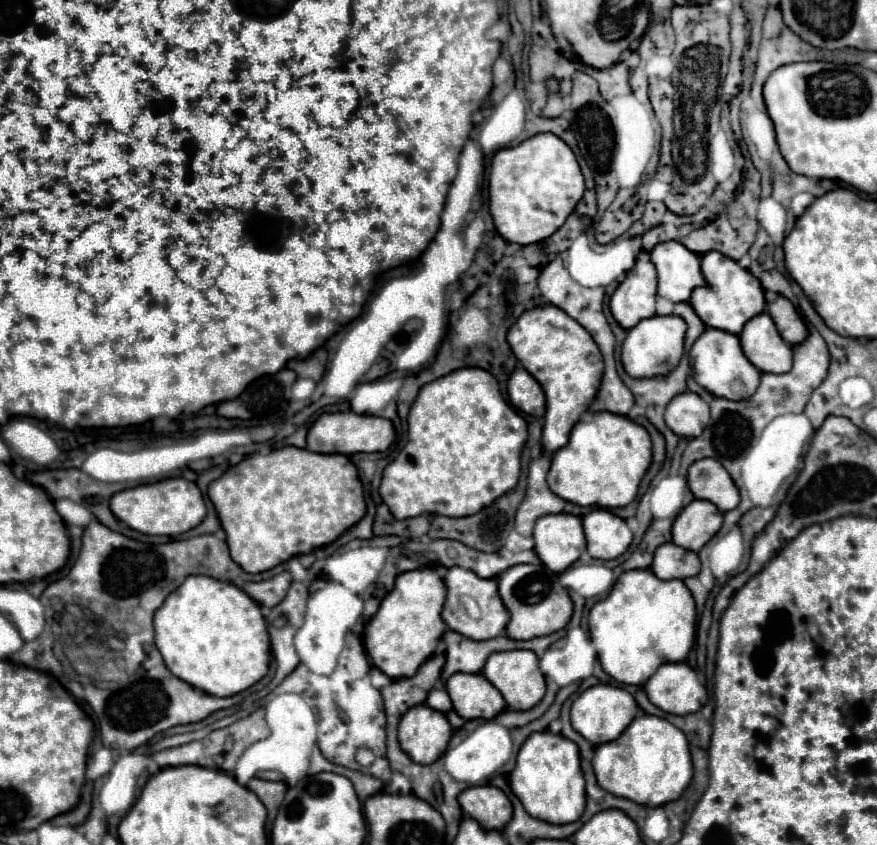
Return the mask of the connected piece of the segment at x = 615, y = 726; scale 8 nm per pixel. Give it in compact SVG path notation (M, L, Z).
M595 685L585 689L571 705L571 723L575 727L575 731L579 731L589 743L593 745L601 745L601 743L609 743L611 739L617 739L627 725L637 717L639 707L635 703L635 699L631 697L631 693L627 693L621 687L613 687L613 685Z

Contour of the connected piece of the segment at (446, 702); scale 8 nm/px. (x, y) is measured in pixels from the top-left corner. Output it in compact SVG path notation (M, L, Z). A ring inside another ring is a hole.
M433 689L433 691L429 693L427 705L429 705L431 709L435 709L435 711L441 711L441 713L451 711L451 699L449 699L449 695L447 695L445 691L437 691L437 689Z

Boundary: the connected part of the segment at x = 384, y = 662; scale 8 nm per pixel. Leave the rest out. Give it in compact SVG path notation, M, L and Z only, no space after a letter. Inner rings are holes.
M423 567L401 573L395 581L395 589L383 599L379 611L367 625L365 649L373 665L391 679L413 677L417 669L431 657L441 635L445 633L445 623L441 619L443 603L445 591L435 569Z

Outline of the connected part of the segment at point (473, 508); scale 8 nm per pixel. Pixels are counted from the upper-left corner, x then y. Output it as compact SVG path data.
M465 367L423 385L407 423L409 441L385 467L379 487L395 519L425 513L469 517L517 487L527 423L503 399L499 383L489 371Z

